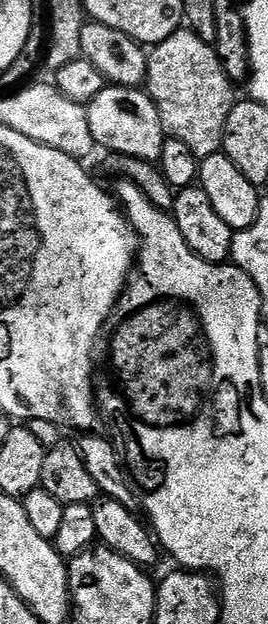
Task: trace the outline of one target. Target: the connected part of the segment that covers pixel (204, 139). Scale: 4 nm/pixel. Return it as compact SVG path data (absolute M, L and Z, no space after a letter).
M180 27L169 39L154 46L147 55L147 79L145 92L155 101L160 112L161 123L167 137L181 139L200 159L220 152L225 135L225 119L229 119L229 111L233 111L237 94L236 86L226 74L222 60L214 44L199 39L191 28Z

